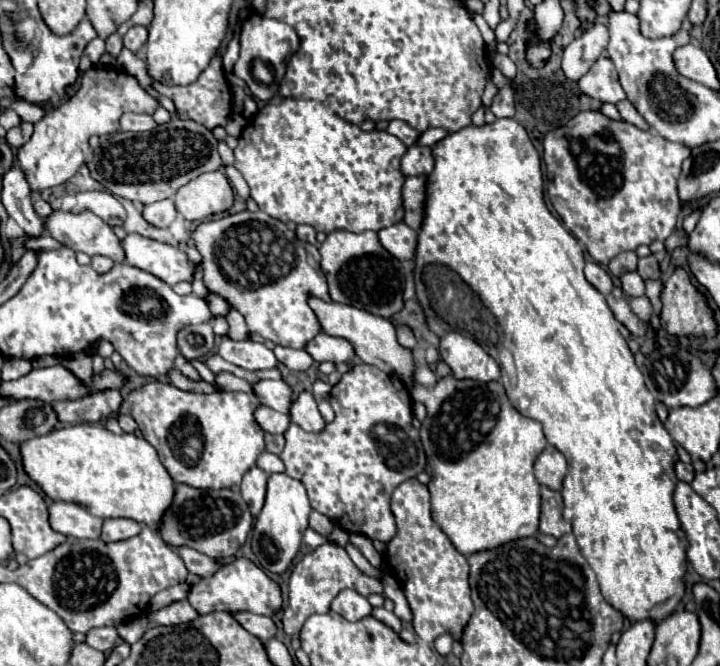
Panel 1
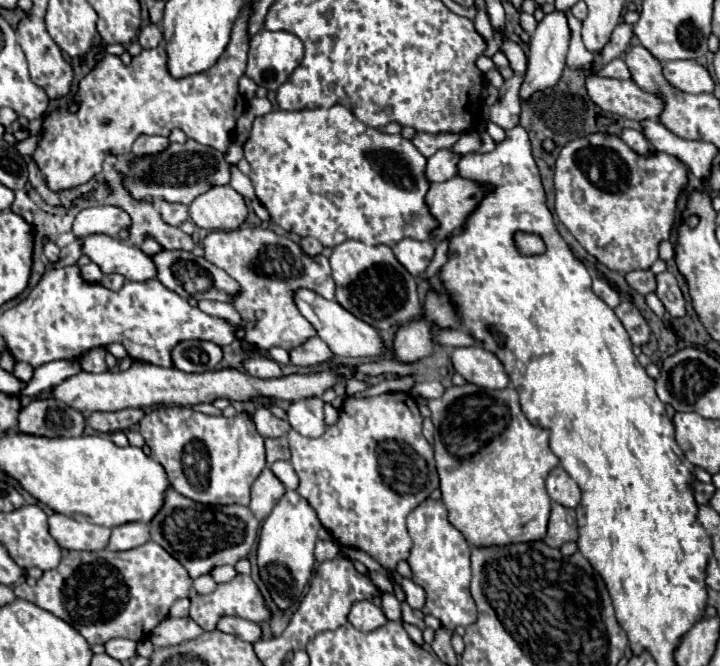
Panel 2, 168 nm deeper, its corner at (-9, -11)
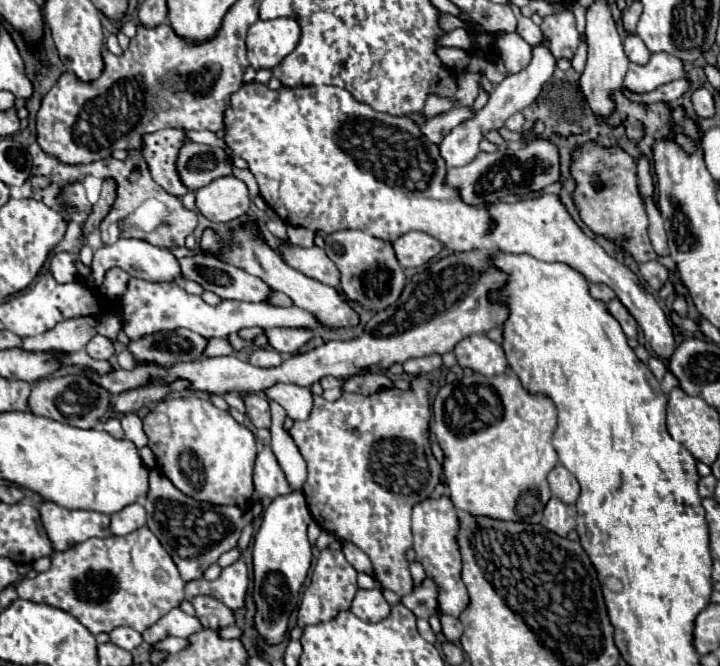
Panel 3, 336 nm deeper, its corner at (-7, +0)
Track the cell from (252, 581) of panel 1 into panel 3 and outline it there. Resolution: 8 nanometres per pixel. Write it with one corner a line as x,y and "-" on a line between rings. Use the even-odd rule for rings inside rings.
238,559
234,565
222,569
220,577
216,581
188,581
186,583
186,597
198,597
198,595
210,595
218,601
222,601
230,609
240,609
246,603
246,591
248,591
248,567
242,559

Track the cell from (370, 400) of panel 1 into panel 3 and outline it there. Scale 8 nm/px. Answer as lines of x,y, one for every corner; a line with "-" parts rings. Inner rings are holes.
416,377
416,383
408,391
390,387
372,395
344,393
334,403
326,401
324,397
314,397
310,417
306,421
296,421
288,431
308,465
308,477
302,493
316,523
334,537
360,547
370,557
380,585
396,591
398,595
410,595
414,589
408,561
404,557
404,553
412,547
412,507
432,495
442,473
442,465
432,455
428,443
428,385
430,383
426,379

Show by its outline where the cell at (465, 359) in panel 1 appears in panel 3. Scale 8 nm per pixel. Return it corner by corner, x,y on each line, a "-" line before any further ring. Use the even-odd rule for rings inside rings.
470,335
454,347
454,355
460,367
468,367
486,377
502,375
506,371
506,357
498,343
486,335

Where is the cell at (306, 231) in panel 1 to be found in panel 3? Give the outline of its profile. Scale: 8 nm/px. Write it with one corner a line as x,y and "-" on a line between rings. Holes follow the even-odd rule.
288,225
288,239
290,239
290,243
294,243
298,247
314,247
314,235
316,233
310,229

